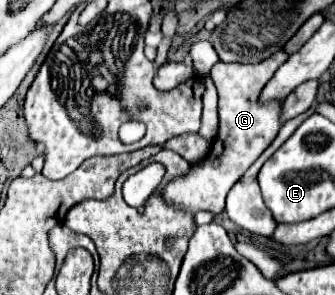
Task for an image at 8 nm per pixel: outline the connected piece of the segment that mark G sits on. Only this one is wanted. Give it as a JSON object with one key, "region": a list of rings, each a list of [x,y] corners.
{"region":[[[284,51],[274,53],[272,57],[256,63],[222,63],[218,61],[212,67],[212,81],[218,89],[218,139],[212,143],[212,151],[200,165],[192,165],[186,175],[174,177],[164,189],[162,199],[170,203],[176,211],[182,213],[198,213],[210,211],[218,215],[224,211],[224,201],[232,185],[244,175],[244,171],[260,157],[260,153],[274,141],[280,129],[280,103],[270,101],[260,105],[258,95],[274,71],[288,59]]]}

